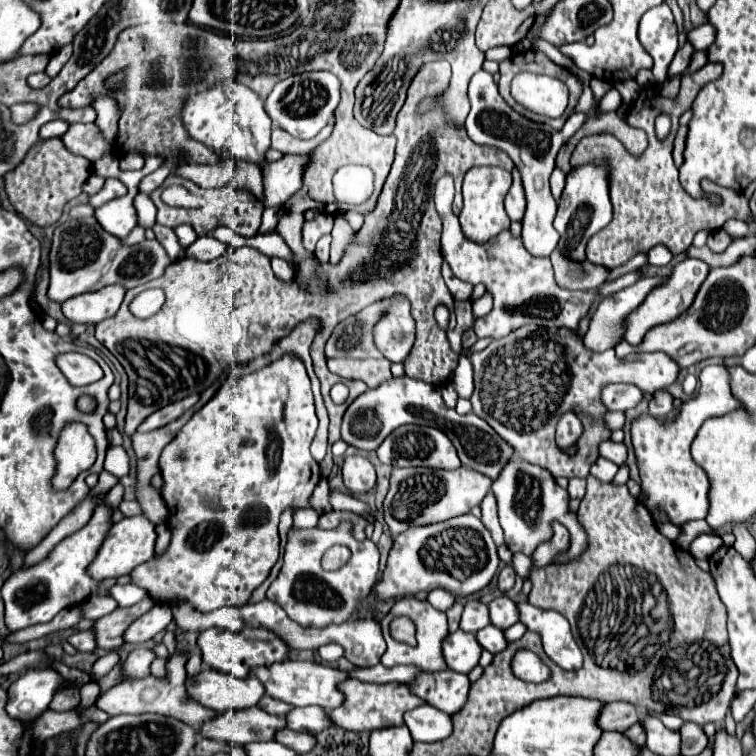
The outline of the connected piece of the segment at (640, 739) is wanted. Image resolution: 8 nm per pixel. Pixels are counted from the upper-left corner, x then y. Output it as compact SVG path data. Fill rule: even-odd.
M640 723L632 725L628 731L624 731L624 737L628 737L634 745L642 747L644 745L644 729L640 729Z

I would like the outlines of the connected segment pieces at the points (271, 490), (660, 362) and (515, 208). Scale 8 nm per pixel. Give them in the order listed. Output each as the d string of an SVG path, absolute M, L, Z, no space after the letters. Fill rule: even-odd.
M286 353L278 361L262 367L256 373L244 375L244 377L230 375L222 383L222 387L214 393L214 397L186 421L186 425L178 431L178 435L160 453L158 463L160 463L162 479L164 479L160 495L162 495L166 507L170 509L168 527L172 531L172 539L170 539L170 543L168 543L168 547L166 547L166 551L162 555L152 557L150 561L146 561L144 565L138 565L130 573L130 577L132 577L130 583L142 587L148 593L148 597L152 597L154 601L158 601L162 605L168 605L168 603L172 605L172 603L186 601L186 603L190 603L200 613L210 613L210 611L214 610L222 613L224 607L244 607L244 605L248 605L248 599L250 599L252 591L268 577L270 569L278 561L278 545L280 545L280 539L278 539L278 519L280 519L282 511L290 509L290 507L292 509L306 509L306 507L310 507L312 491L314 491L314 487L320 481L318 463L312 459L312 455L308 451L308 447L310 447L310 443L314 439L316 427L318 427L318 417L314 413L314 397L312 397L312 389L310 389L310 377L308 377L306 367L304 367L304 363L302 363L302 359L298 355Z
M524 325L502 339L494 339L484 351L474 353L470 361L474 365L474 383L476 383L476 389L470 397L474 413L484 421L488 421L488 425L492 425L492 429L496 429L496 433L500 433L500 437L504 437L504 441L508 441L516 449L518 457L550 471L556 479L588 477L592 463L598 459L598 443L610 439L610 431L604 427L600 419L606 413L604 405L600 405L600 389L604 389L604 385L618 383L618 381L634 383L636 387L650 387L650 393L654 393L658 389L668 389L680 375L680 365L666 353L660 351L638 353L638 355L628 355L626 359L618 359L616 363L614 349L608 349L604 353L588 353L588 349L584 349L582 339L570 329L550 329L550 327L532 329L530 325ZM566 411L574 411L584 425L584 433L576 443L578 447L576 457L568 457L554 443L556 421L560 419L560 413Z
M514 167L512 171L512 187L506 195L506 213L512 221L520 221L524 217L524 209L526 209L526 197L524 197L524 187L522 187L522 179L518 169Z

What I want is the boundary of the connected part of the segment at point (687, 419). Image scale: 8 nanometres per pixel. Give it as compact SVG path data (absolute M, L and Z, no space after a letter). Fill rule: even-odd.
M708 365L700 373L698 395L684 401L672 421L656 419L644 413L630 423L632 449L640 471L642 491L646 493L644 505L650 509L650 513L664 511L668 521L674 525L682 525L692 519L704 519L708 515L710 481L706 471L692 459L690 445L706 419L726 415L734 409L738 409L738 403L730 391L728 371L722 365Z

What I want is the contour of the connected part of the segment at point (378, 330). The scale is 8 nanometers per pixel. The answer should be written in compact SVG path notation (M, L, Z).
M404 295L388 297L390 309L374 325L374 343L388 359L402 363L414 345L414 319L410 315L410 301Z

